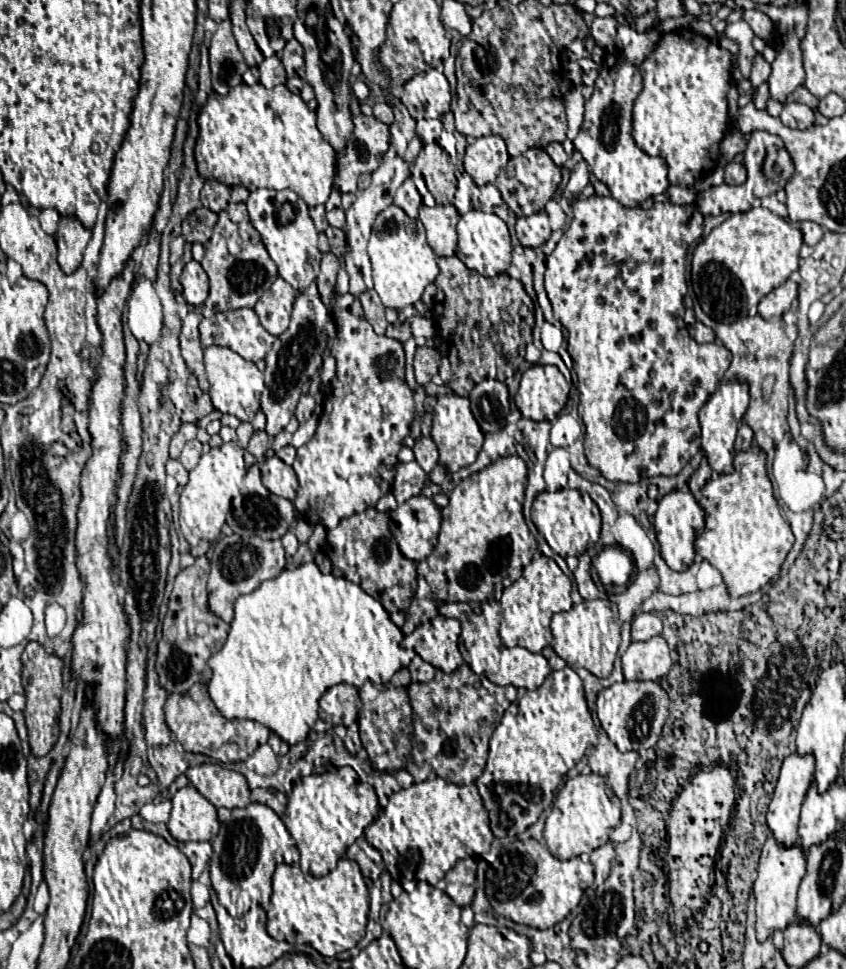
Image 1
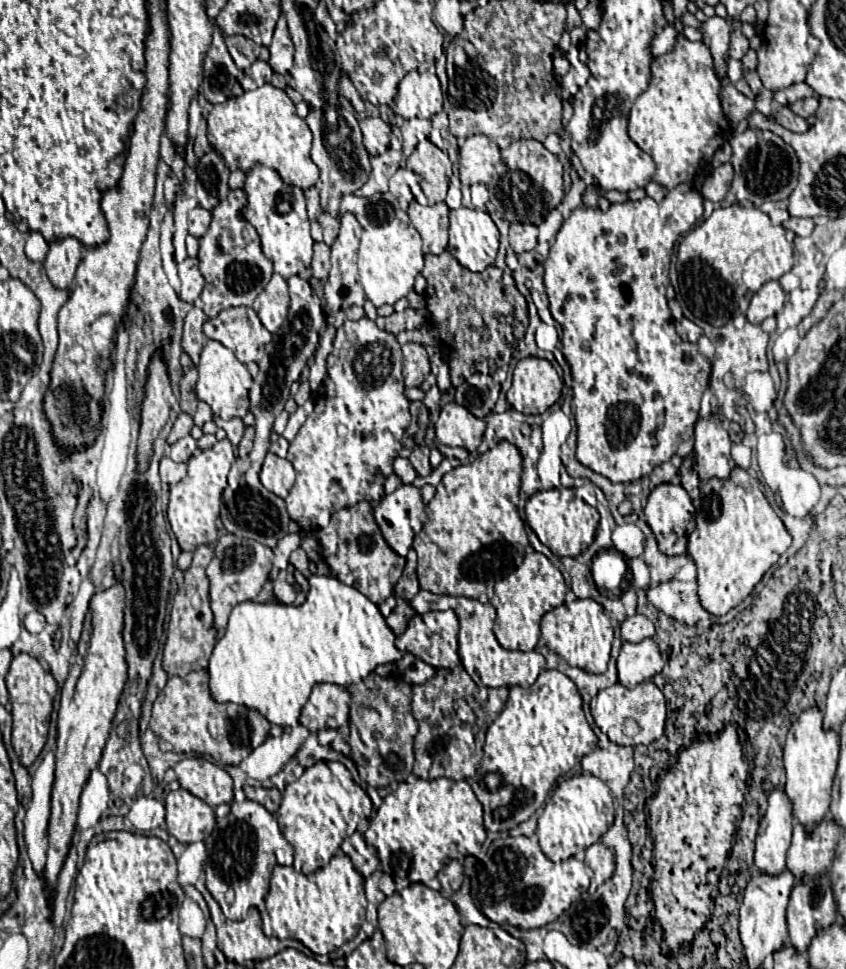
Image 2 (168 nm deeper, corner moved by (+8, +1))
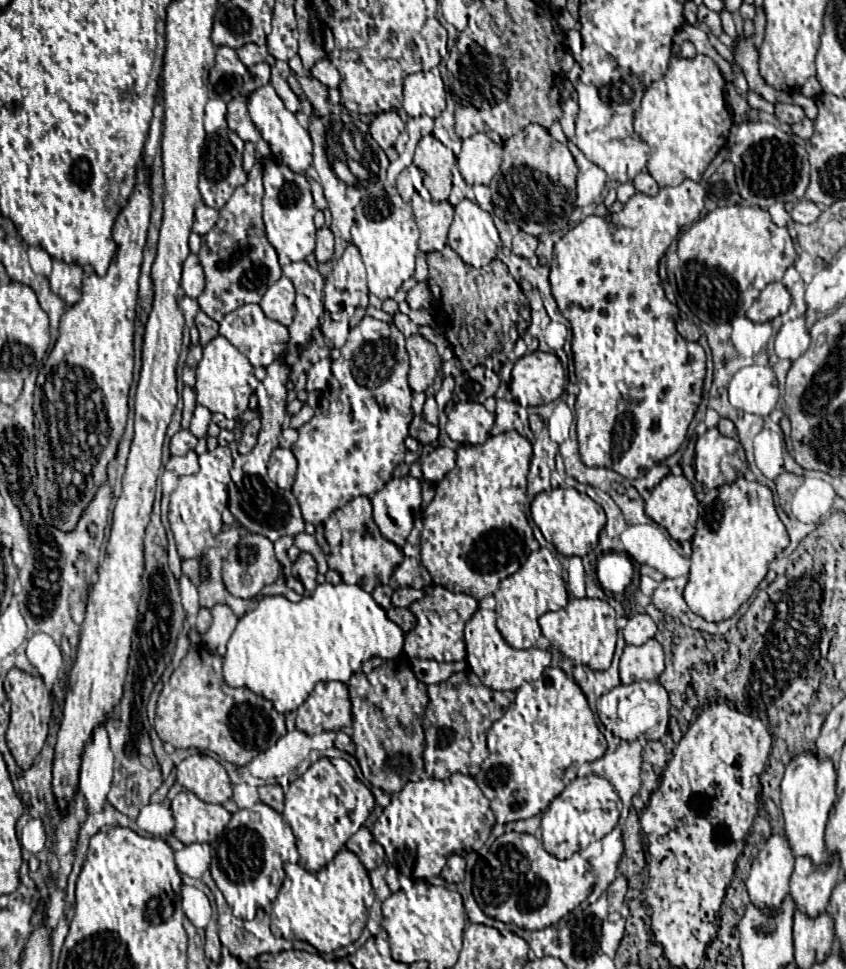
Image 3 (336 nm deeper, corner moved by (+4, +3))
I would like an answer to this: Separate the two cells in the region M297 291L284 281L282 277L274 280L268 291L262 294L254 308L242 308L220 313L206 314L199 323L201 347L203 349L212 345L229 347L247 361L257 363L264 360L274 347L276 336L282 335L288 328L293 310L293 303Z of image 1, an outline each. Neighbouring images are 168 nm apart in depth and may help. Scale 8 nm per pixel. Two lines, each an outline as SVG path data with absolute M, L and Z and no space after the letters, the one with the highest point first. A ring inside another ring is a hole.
M278 276L256 302L253 310L258 314L259 323L271 335L280 336L288 328L296 294L290 283Z
M253 308L206 314L202 322L199 323L199 334L203 349L212 345L229 347L229 349L238 353L240 357L247 361L252 361L252 363L264 360L272 347L274 347L274 341L276 341L276 336L268 333L262 323L259 323L258 314Z

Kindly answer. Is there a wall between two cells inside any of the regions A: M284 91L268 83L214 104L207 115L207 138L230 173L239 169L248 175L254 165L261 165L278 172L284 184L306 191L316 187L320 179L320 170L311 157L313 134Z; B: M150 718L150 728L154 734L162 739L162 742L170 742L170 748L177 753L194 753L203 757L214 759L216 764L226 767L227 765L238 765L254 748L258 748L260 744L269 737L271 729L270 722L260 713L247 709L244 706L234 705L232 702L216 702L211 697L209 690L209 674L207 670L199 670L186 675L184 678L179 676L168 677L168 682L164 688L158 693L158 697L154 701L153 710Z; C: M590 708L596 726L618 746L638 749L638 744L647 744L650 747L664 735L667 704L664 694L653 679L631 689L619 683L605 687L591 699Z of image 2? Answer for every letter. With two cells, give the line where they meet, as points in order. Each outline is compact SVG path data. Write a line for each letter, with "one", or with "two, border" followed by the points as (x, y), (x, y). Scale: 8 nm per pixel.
A: one
B: one
C: one

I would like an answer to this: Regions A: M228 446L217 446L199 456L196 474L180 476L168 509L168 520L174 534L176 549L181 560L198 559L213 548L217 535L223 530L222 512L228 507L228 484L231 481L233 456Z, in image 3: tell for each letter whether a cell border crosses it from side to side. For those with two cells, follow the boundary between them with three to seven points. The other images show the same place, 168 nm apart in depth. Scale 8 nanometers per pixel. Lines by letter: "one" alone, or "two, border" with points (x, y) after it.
A: one

